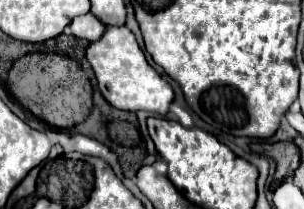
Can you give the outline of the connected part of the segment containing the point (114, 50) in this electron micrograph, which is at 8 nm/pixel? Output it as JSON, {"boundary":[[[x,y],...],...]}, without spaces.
{"boundary":[[[125,25],[105,29],[101,39],[89,43],[85,57],[97,77],[99,91],[113,107],[125,111],[145,109],[157,115],[165,115],[169,111],[169,105],[173,101],[171,85],[147,63],[147,57],[139,49],[135,35]]]}

